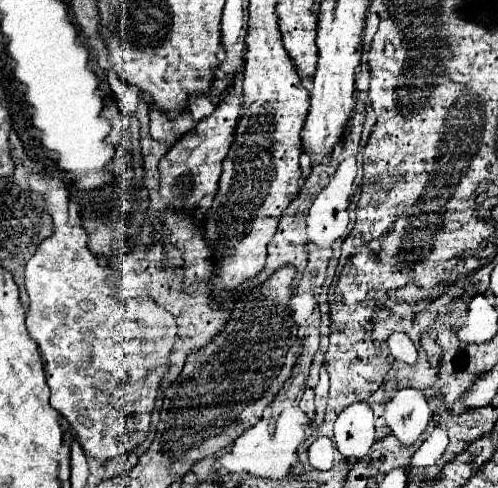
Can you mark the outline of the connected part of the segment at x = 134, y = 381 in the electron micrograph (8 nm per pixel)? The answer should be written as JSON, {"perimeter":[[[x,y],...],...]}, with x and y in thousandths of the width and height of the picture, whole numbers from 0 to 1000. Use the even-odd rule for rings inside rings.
{"perimeter":[[[62,348],[58,377],[66,393],[78,393],[90,406],[110,463],[106,484],[82,496],[78,512],[50,549],[50,586],[62,611],[54,672],[62,693],[78,705],[78,721],[90,738],[102,832],[139,861],[139,873],[179,934],[195,943],[235,939],[247,926],[271,922],[299,889],[303,840],[311,832],[323,775],[339,754],[339,725],[355,689],[355,660],[343,639],[295,611],[279,557],[203,545],[199,529],[179,516],[175,475],[163,463],[143,467],[135,459],[135,385],[114,365],[94,365]]]}

